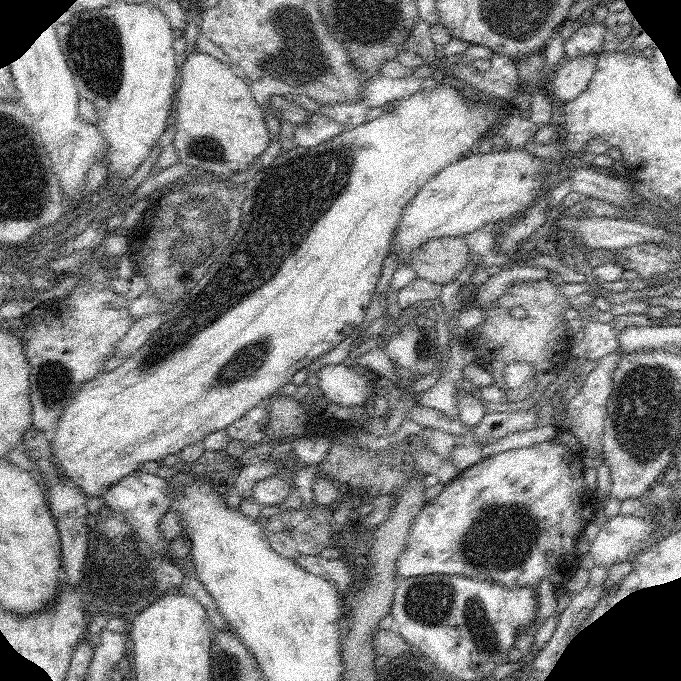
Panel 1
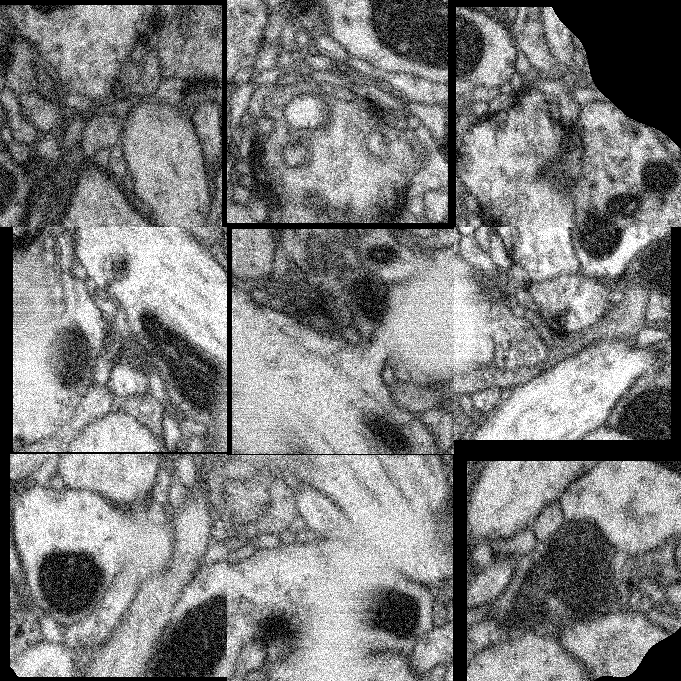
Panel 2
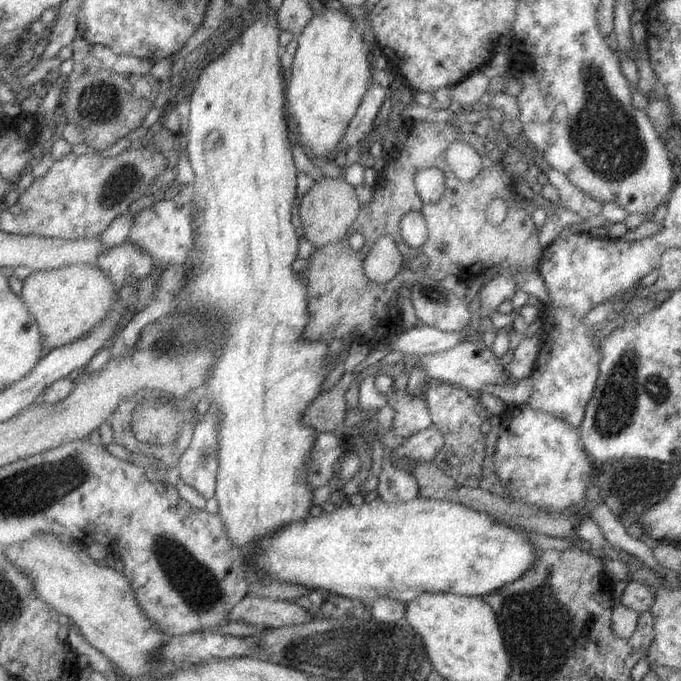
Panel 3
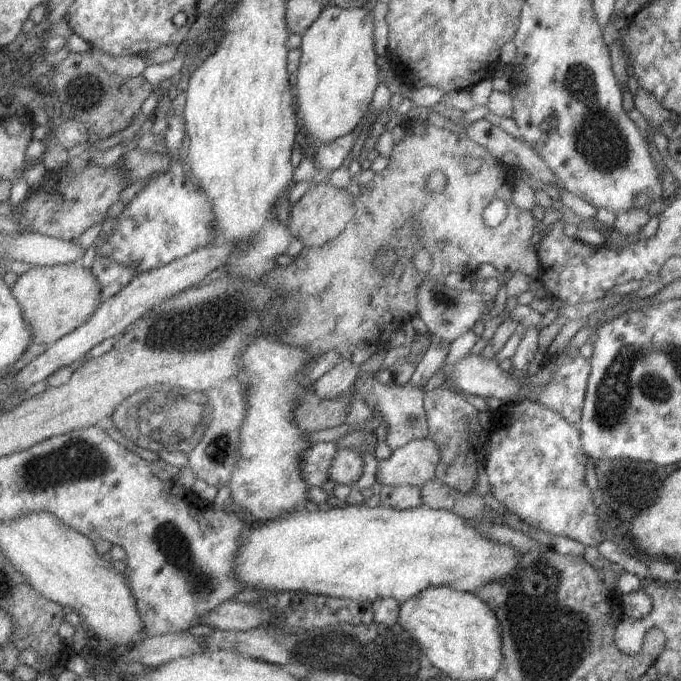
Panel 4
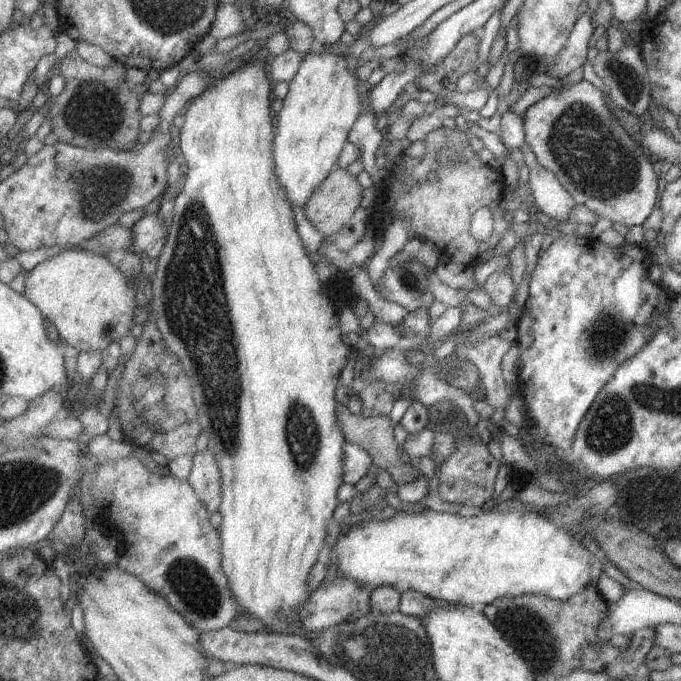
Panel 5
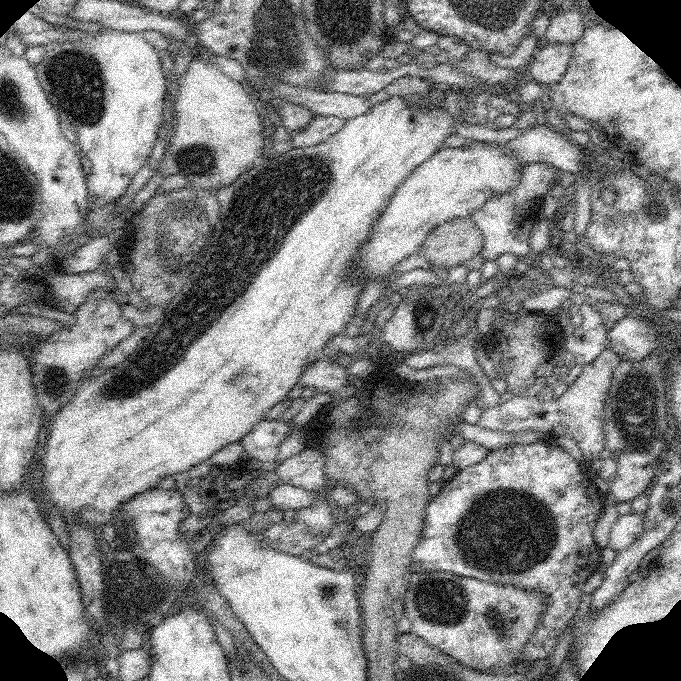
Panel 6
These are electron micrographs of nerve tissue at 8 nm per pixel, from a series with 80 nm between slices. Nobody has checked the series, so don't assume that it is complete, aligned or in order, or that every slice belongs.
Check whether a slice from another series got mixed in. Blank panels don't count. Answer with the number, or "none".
none

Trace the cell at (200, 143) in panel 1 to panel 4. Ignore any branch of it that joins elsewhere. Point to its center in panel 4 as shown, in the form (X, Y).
(57, 299)

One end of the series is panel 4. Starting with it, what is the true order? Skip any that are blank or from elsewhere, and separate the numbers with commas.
4, 3, 2, 5, 1, 6

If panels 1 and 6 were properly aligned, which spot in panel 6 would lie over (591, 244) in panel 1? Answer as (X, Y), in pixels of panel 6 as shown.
(595, 230)

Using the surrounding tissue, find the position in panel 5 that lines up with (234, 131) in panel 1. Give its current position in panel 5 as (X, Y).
(111, 295)

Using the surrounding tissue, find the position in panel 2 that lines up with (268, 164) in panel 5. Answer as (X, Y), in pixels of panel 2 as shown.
(178, 249)

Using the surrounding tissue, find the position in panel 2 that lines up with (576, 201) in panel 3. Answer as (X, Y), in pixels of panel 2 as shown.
(441, 91)

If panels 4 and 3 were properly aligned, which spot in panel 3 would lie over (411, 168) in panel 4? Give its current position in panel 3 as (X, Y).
(409, 169)

